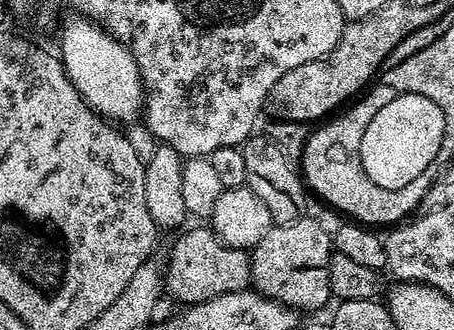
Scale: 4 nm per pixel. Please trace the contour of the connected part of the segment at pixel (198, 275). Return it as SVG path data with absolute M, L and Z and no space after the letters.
M190 230L179 236L174 244L174 251L170 254L170 263L165 263L165 293L182 302L178 304L193 304L247 289L252 282L251 261L251 255L247 251L224 244L213 230Z

